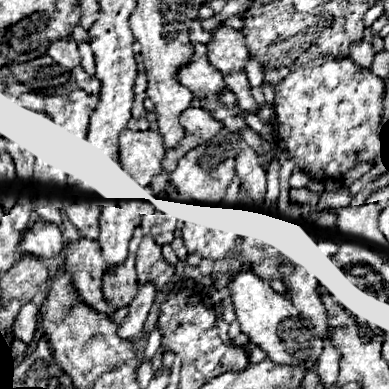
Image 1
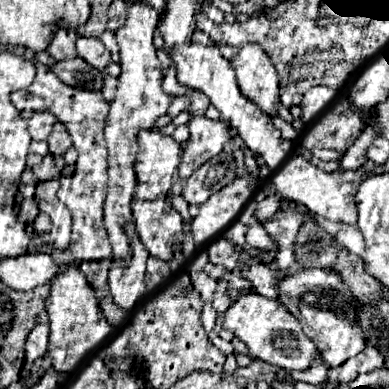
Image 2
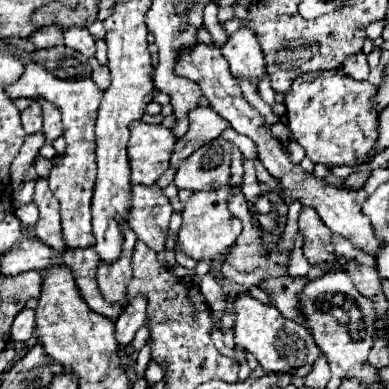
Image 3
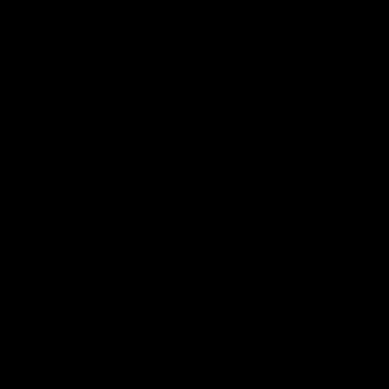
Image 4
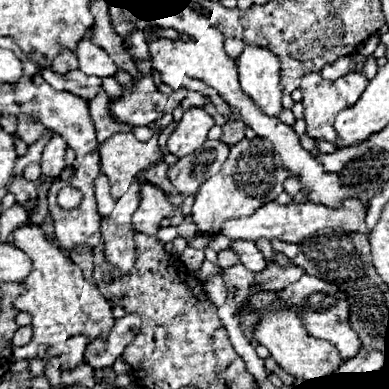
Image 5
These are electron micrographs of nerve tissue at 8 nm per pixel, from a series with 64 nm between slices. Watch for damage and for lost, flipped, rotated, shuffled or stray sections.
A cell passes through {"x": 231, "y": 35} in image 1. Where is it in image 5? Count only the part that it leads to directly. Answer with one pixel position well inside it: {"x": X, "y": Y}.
{"x": 258, "y": 68}

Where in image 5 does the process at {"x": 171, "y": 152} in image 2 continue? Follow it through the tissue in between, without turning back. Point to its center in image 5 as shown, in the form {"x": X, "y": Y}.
{"x": 125, "y": 161}

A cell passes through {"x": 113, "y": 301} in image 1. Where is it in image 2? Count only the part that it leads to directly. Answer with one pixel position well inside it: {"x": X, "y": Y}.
{"x": 127, "y": 284}

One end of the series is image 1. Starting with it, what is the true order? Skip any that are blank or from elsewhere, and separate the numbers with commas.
1, 3, 2, 5

